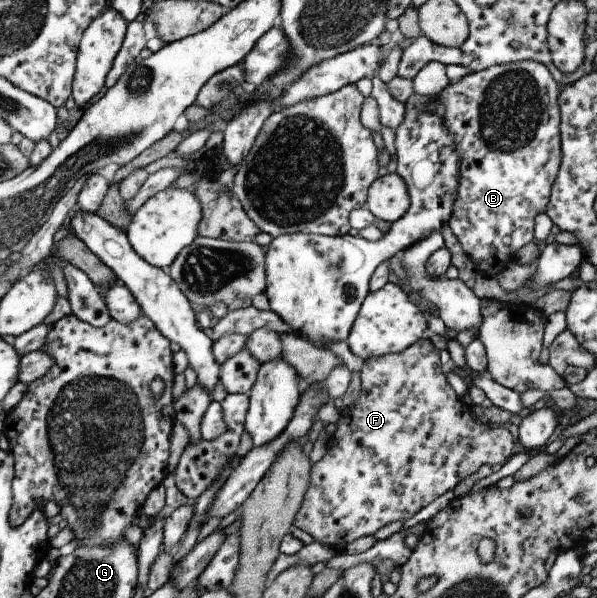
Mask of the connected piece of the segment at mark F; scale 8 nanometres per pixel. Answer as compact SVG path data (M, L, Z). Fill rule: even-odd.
M430 339L418 340L416 343L409 345L404 351L393 354L386 354L377 358L368 358L360 371L361 391L360 397L354 406L343 407L340 411L341 417L335 423L337 428L327 442L326 454L320 461L312 466L310 474L310 483L302 500L300 509L295 515L294 527L299 527L307 531L313 541L318 541L324 545L333 547L338 552L344 552L346 545L364 537L364 535L374 535L380 527L398 521L398 519L410 519L414 517L422 507L438 499L440 495L452 491L462 479L468 475L475 474L480 466L502 465L514 452L512 433L508 430L507 425L491 426L479 422L473 416L472 406L462 401L454 392L454 389L448 384L444 377L444 369L440 363L439 350L432 347Z

